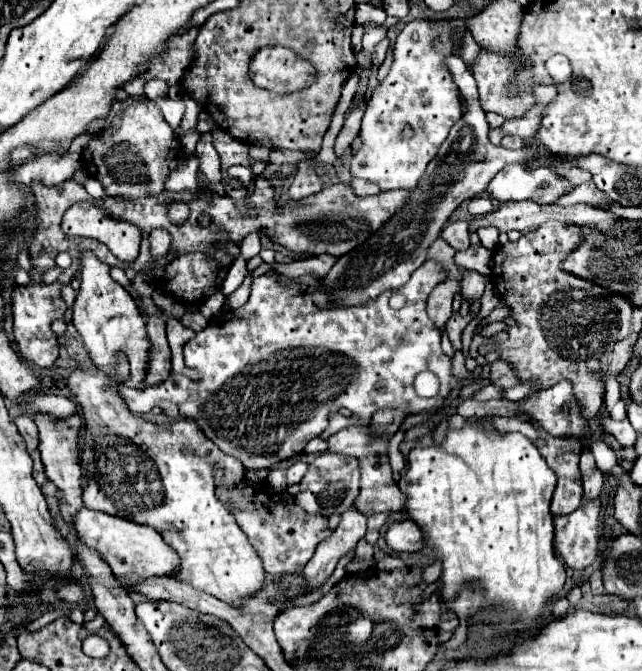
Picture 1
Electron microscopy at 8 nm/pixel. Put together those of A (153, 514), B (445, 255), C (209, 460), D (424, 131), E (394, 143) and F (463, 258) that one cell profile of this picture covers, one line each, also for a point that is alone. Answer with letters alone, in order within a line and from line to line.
A C
B
D E
F

